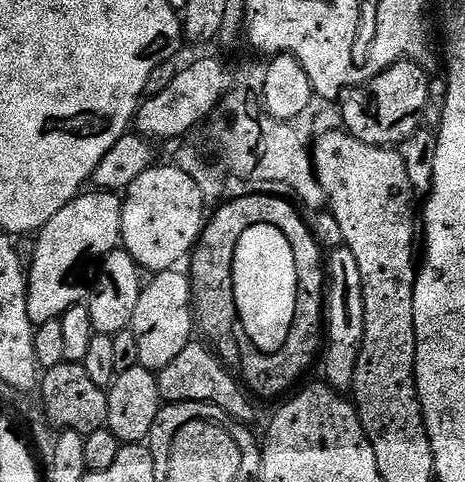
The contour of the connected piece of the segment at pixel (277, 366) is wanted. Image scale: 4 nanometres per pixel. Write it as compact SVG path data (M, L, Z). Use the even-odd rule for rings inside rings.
M290 244L289 252L294 257L294 268L297 271L295 287L294 319L286 341L276 352L260 352L254 342L248 341L248 348L240 353L240 376L247 389L260 398L283 397L302 374L317 361L324 342L324 311L326 308L326 270L324 260L300 260L300 248ZM248 356L252 356L252 368L248 368Z

